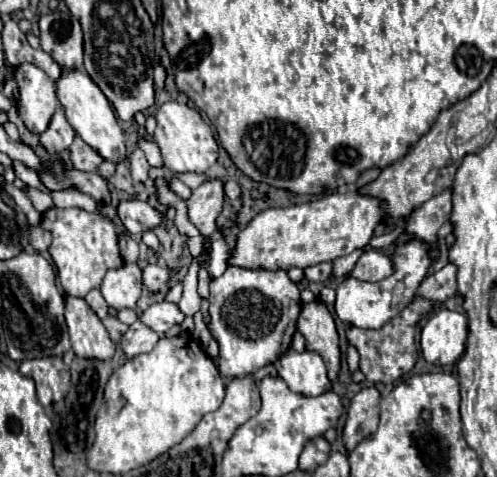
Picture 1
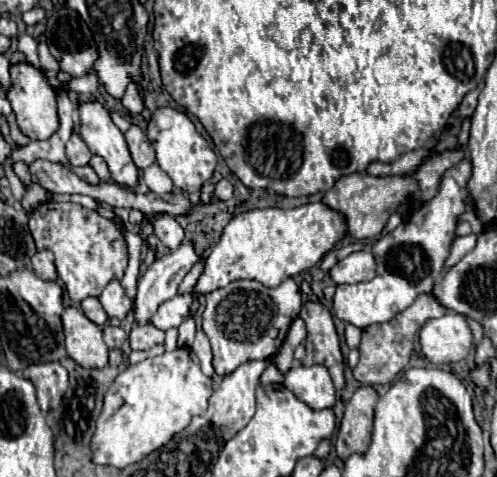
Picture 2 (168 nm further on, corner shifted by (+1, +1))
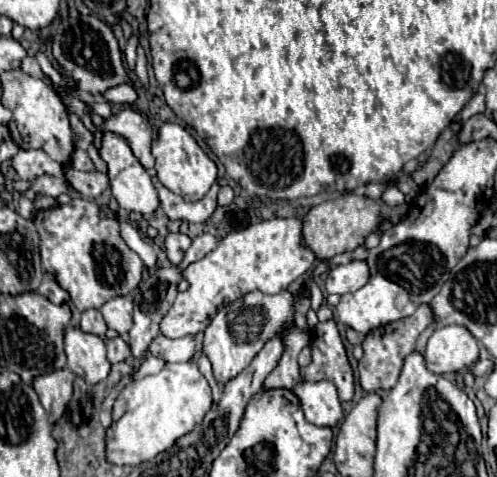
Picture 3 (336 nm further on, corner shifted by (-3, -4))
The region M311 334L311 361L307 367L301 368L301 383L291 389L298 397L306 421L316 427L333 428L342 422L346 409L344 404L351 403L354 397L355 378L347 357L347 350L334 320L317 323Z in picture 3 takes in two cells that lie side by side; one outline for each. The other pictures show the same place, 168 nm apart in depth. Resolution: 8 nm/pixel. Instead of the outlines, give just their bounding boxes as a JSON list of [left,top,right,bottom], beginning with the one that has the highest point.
[[301,320,355,404],[291,380,346,428]]

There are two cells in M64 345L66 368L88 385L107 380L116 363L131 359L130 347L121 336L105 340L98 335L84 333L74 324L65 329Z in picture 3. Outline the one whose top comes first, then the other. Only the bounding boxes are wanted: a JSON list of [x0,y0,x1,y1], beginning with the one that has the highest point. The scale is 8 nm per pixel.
[[65,325,113,385],[105,336,130,366]]

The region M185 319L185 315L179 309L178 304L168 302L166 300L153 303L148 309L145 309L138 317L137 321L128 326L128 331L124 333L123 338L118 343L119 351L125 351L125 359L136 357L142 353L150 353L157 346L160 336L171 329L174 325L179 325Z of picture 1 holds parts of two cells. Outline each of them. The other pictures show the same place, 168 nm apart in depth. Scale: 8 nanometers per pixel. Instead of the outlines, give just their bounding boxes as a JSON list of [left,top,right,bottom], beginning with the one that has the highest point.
[[138,300,185,336],[118,319,160,359]]

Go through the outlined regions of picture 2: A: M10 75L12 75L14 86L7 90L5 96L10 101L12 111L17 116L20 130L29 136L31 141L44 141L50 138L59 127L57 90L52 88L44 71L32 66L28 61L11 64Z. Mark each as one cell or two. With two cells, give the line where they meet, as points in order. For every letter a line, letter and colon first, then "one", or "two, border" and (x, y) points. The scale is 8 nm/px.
A: one

